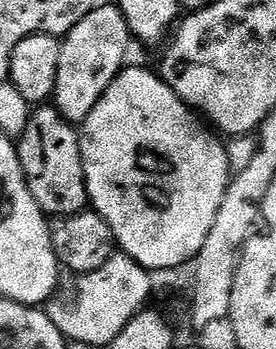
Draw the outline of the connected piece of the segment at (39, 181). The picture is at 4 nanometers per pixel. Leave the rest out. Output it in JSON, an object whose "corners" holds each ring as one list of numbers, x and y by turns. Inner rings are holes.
{"corners":[[51,104,33,108,32,117,26,123,26,131,18,138,18,152,30,195,34,195,38,207,49,218,72,217,89,208,88,184,77,126,69,124]]}

